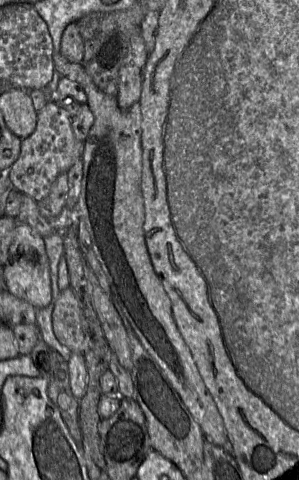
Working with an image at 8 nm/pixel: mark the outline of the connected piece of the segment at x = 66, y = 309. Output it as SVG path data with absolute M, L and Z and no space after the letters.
M70 287L61 291L55 303L52 328L58 342L71 353L84 354L89 348L89 324Z

